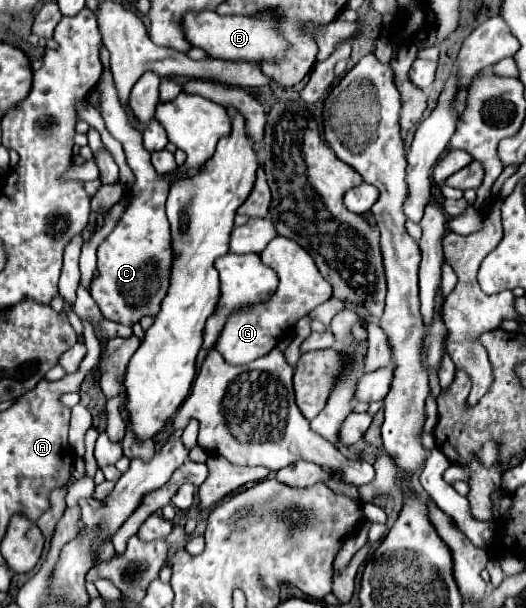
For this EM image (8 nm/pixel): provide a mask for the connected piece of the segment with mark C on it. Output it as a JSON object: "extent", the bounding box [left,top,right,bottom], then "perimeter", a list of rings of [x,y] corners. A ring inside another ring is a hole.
{"extent":[91,70,173,326],"perimeter":[[[109,70],[103,72],[97,88],[101,90],[101,116],[111,136],[123,144],[127,164],[135,174],[135,186],[129,192],[131,200],[125,214],[97,250],[99,276],[91,282],[91,296],[107,320],[131,326],[139,322],[141,316],[155,316],[167,292],[167,276],[171,270],[171,234],[165,216],[165,200],[173,180],[155,172],[149,152],[143,148],[141,134],[127,124],[127,116],[119,104]]]}

